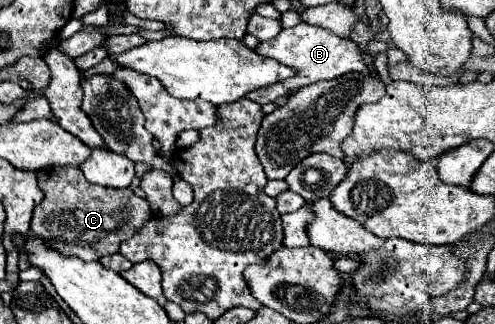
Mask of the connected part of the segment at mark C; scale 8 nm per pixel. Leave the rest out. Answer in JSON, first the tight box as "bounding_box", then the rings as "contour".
{"bounding_box":[30,167,152,261],"contour":[[[48,167],[40,169],[36,175],[44,199],[34,207],[30,231],[64,255],[76,255],[82,261],[98,261],[104,255],[118,253],[118,245],[152,217],[148,201],[134,195],[132,189],[92,185],[78,167]]]}

